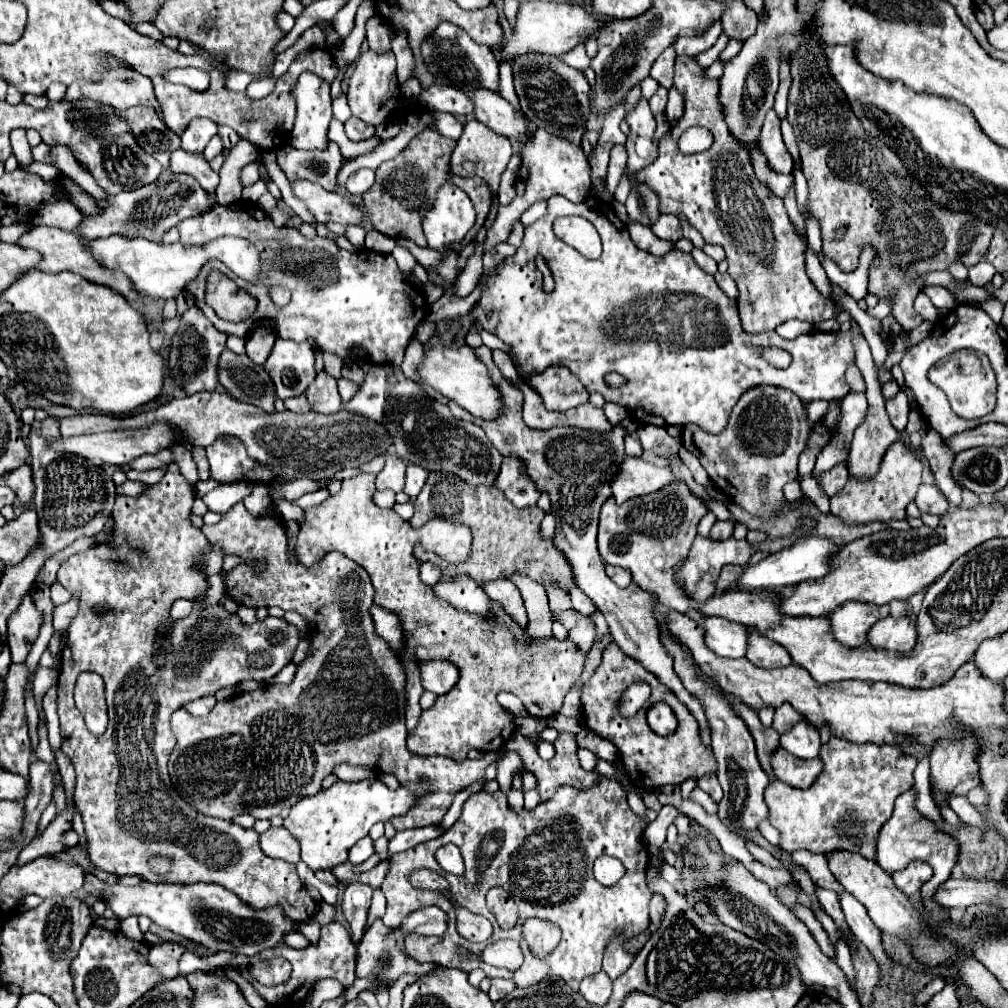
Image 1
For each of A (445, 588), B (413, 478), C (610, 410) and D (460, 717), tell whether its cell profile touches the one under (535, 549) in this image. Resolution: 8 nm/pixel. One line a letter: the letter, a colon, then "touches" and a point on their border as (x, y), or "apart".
A: touches (463, 575)
B: touches (422, 487)
C: apart
D: touches (439, 556)

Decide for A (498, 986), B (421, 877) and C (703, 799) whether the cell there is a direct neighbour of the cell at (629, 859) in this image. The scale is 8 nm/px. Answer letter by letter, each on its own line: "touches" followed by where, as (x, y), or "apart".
A: touches (506, 978)
B: touches (430, 888)
C: apart

